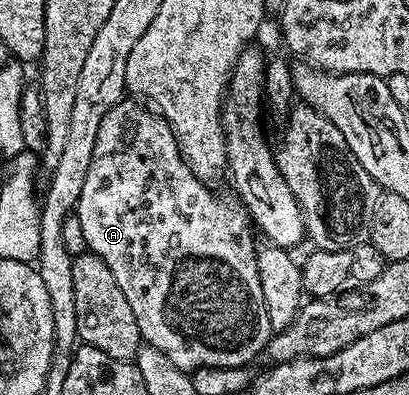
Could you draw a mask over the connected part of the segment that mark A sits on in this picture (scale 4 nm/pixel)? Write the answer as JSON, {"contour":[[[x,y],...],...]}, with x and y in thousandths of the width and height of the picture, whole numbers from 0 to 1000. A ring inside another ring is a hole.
{"contour":[[[306,248],[267,278],[259,299],[249,299],[249,319],[240,319],[240,352],[230,359],[220,430],[210,430],[210,463],[200,468],[200,491],[181,529],[181,544],[198,557],[200,590],[208,592],[215,635],[249,653],[259,673],[269,673],[269,694],[279,694],[279,706],[289,714],[289,727],[298,732],[298,744],[308,744],[308,765],[318,765],[318,785],[328,785],[328,805],[337,805],[337,835],[350,868],[384,881],[396,896],[406,896],[425,924],[452,937],[587,932],[594,922],[611,919],[633,891],[638,899],[670,848],[660,825],[660,795],[650,795],[631,635],[626,638],[626,618],[616,610],[621,567],[609,549],[606,529],[587,514],[584,504],[555,506],[548,496],[518,496],[509,473],[501,458],[487,456],[474,443],[450,397],[440,392],[440,372],[430,367],[430,344],[399,294],[330,251]]]}

